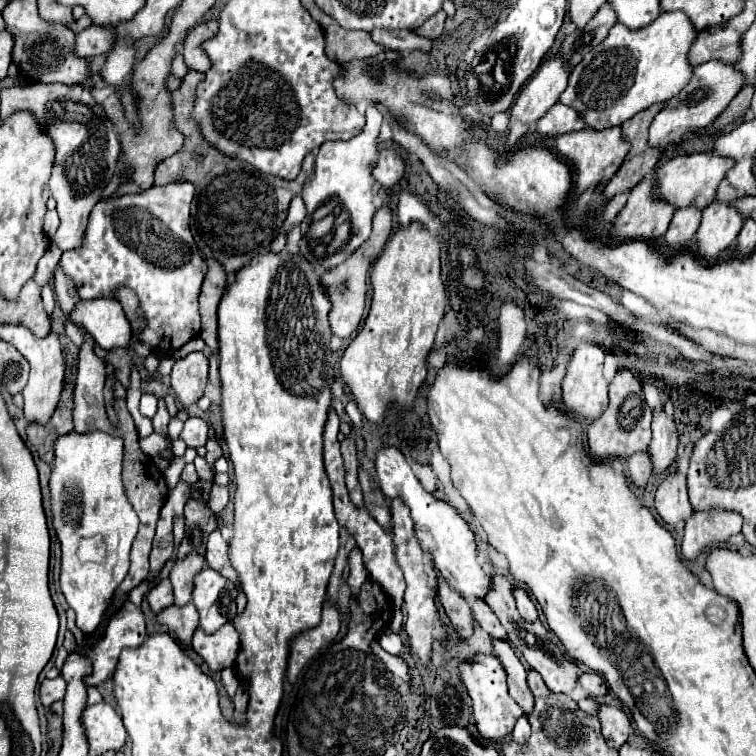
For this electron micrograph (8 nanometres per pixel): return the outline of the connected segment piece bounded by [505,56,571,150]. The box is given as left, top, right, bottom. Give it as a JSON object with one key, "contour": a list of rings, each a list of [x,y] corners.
{"contour":[[[553,56],[551,60],[543,62],[543,64],[539,66],[539,70],[523,84],[523,88],[521,88],[517,100],[515,100],[513,106],[511,106],[511,120],[513,120],[513,124],[511,124],[509,134],[507,134],[507,148],[505,148],[505,150],[509,150],[525,132],[529,132],[531,126],[549,110],[549,106],[553,106],[553,104],[557,102],[557,98],[561,96],[561,92],[567,88],[569,74],[571,74],[571,70],[565,66],[563,58]]]}

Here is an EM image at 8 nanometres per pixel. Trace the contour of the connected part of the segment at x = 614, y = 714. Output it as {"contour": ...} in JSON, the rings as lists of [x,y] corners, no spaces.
{"contour":[[[599,706],[597,718],[601,722],[601,732],[611,748],[621,748],[621,742],[631,734],[631,722],[621,708]]]}

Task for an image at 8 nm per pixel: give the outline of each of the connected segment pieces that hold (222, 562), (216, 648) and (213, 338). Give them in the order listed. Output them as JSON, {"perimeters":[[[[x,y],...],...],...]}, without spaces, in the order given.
{"perimeters":[[[[215,530],[213,534],[209,534],[209,542],[207,542],[207,550],[205,550],[205,560],[207,560],[207,566],[209,568],[217,570],[221,576],[229,578],[231,582],[237,582],[237,572],[235,572],[235,568],[229,562],[227,548],[229,546],[223,540],[221,532]]],[[[233,622],[221,626],[215,634],[205,634],[205,630],[197,628],[193,634],[193,650],[213,672],[233,668],[239,652],[239,634],[233,628]]],[[[205,258],[209,270],[205,274],[205,282],[201,284],[201,298],[199,298],[199,306],[201,306],[201,334],[199,338],[203,338],[203,342],[207,344],[207,348],[211,352],[219,350],[217,344],[217,306],[219,300],[225,292],[227,286],[227,276],[221,268],[219,262],[215,262],[213,258]]]]}

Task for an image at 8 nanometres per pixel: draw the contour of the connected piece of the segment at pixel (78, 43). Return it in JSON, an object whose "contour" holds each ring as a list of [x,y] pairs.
{"contour":[[[89,26],[83,32],[75,34],[73,54],[77,54],[79,58],[105,54],[111,48],[113,38],[115,38],[113,30],[107,30],[103,26]]]}

